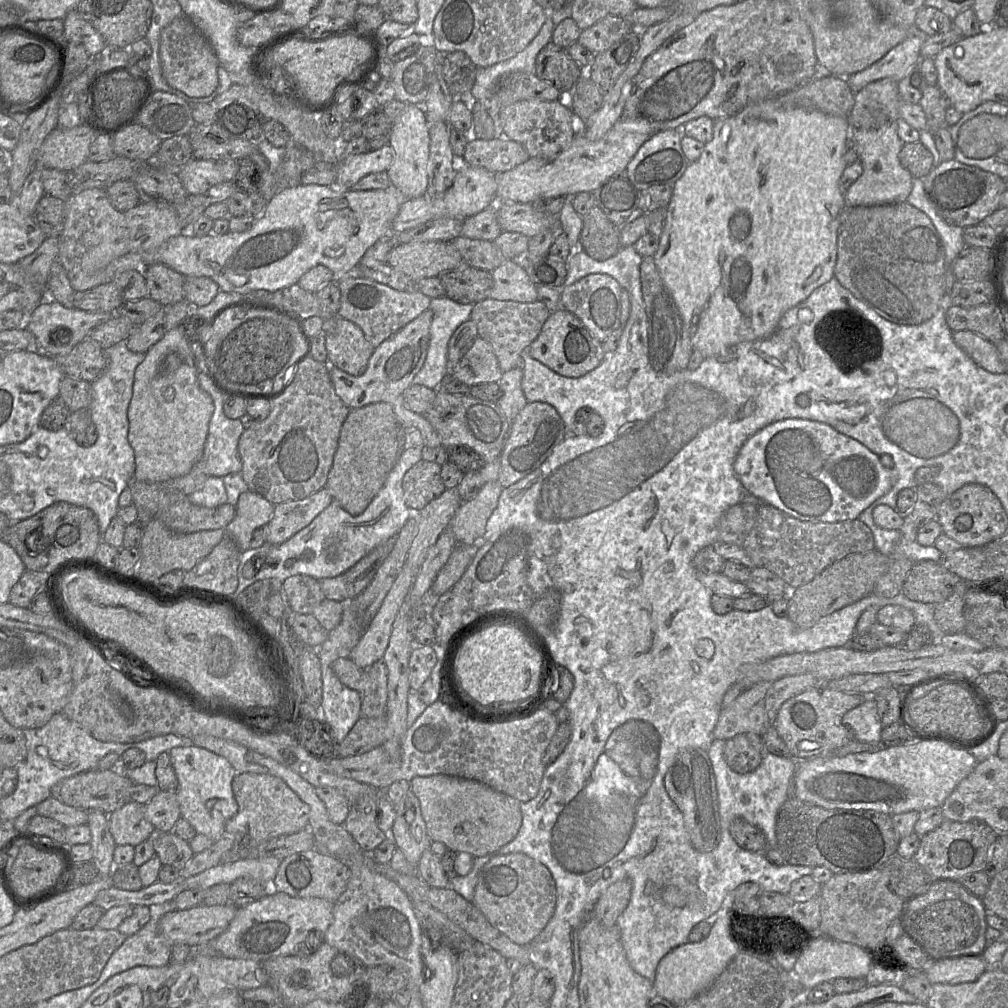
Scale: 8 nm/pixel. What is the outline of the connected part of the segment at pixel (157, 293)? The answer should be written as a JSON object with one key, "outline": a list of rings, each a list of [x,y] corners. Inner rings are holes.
{"outline":[[[154,263],[143,269],[148,287],[148,297],[162,306],[184,299],[184,276],[162,263]]]}

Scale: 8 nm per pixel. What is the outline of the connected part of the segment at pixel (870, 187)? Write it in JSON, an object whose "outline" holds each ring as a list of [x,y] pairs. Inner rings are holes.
{"outline":[[[891,78],[880,79],[867,84],[854,96],[854,106],[847,118],[850,126],[850,139],[856,144],[863,172],[845,192],[846,206],[873,206],[905,202],[912,191],[913,176],[899,160],[899,153],[904,142],[898,135],[898,119],[900,118],[898,82]]]}

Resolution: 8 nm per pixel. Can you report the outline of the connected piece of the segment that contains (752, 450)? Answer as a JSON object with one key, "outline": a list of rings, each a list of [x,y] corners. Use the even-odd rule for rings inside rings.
{"outline":[[[790,418],[753,434],[739,450],[734,472],[745,492],[809,522],[853,520],[893,485],[893,472],[859,441],[813,420]]]}

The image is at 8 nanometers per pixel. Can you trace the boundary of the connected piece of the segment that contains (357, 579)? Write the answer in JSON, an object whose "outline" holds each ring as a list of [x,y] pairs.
{"outline":[[[393,536],[377,546],[343,574],[318,580],[326,599],[349,602],[362,593],[389,555],[395,539]]]}

